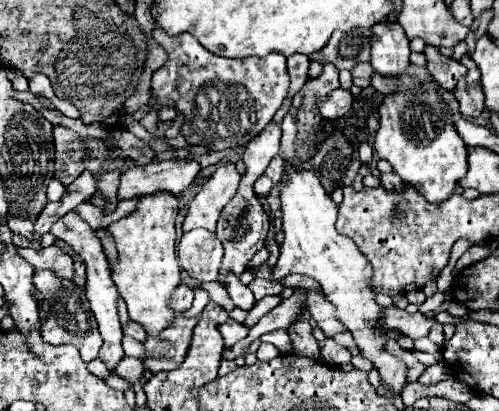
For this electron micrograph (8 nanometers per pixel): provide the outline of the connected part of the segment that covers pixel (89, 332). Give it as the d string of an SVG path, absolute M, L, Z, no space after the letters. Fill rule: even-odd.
M36 271L34 275L34 287L42 293L42 301L38 305L40 319L42 319L42 339L50 345L74 345L80 351L80 357L84 363L90 363L98 357L98 351L102 347L102 337L98 333L98 323L90 311L90 303L86 299L84 289L74 285L72 281L58 279L52 271Z

